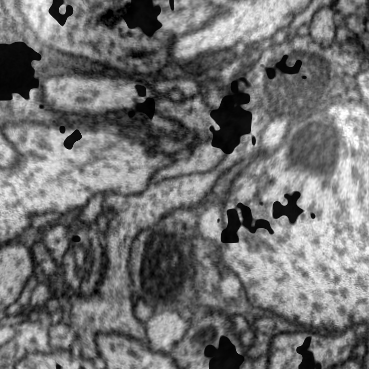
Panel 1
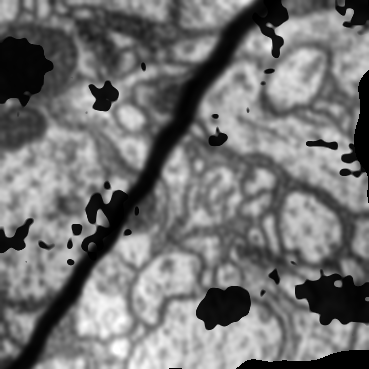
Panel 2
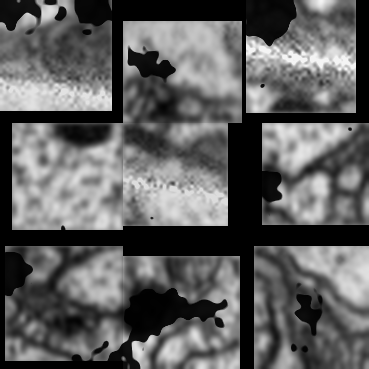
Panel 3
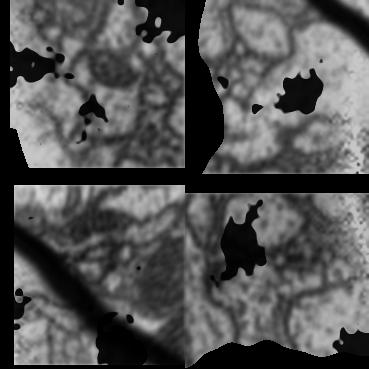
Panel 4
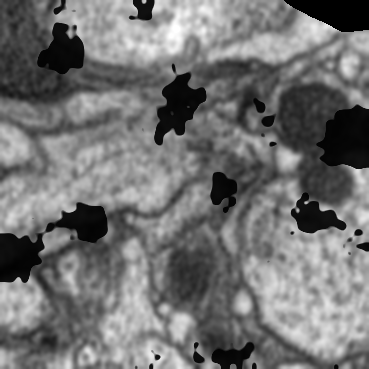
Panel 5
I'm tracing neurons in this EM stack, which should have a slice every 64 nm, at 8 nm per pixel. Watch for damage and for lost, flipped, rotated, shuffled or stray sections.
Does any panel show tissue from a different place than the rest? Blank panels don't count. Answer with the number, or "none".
none

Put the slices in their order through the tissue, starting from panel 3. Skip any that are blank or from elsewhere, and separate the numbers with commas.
3, 4, 5, 1, 2

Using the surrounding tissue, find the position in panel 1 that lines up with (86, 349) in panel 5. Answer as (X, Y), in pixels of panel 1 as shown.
(59, 328)

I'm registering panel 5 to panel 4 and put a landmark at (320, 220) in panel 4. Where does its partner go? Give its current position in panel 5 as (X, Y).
(69, 306)

